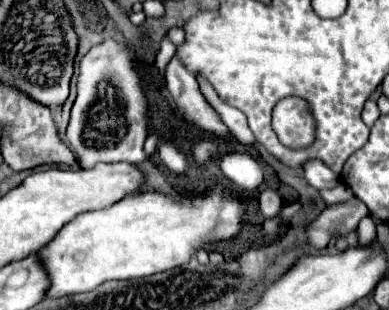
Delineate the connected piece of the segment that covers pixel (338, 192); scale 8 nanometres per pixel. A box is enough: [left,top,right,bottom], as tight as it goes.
[320,185,354,203]

